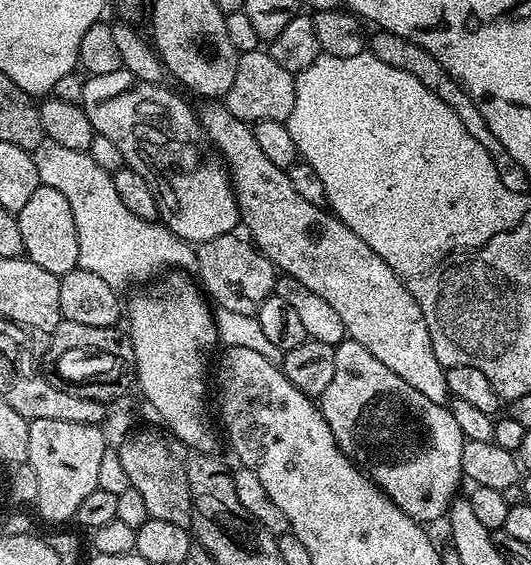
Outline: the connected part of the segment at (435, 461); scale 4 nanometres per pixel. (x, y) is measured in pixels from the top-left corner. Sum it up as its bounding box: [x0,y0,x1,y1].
[318,338,466,518]

